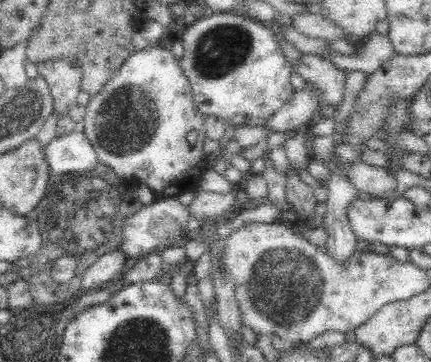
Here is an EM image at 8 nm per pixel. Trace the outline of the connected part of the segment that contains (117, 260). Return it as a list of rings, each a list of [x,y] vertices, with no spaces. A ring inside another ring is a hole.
[[[122,249],[108,252],[84,270],[84,276],[79,280],[82,290],[91,291],[100,289],[124,272],[131,261]]]

